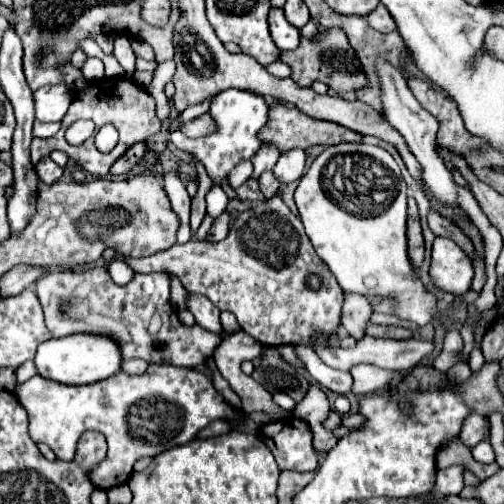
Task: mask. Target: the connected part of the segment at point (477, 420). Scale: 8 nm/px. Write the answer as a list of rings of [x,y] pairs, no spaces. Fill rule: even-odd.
[[[471,413],[471,417],[467,417],[463,431],[461,431],[461,441],[467,447],[475,447],[481,441],[489,439],[489,419],[487,417],[479,417],[477,413]]]

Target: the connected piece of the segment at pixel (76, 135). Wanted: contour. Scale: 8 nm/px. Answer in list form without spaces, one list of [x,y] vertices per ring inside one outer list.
[[[79,120],[66,131],[65,138],[72,145],[79,145],[95,133],[95,126],[90,120]]]

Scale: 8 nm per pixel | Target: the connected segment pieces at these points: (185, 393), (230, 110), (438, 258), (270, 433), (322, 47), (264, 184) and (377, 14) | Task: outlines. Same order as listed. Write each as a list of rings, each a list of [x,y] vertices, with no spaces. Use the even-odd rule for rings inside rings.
[[[151,363],[141,375],[115,373],[93,385],[63,387],[33,375],[15,389],[17,399],[29,413],[29,435],[47,443],[57,459],[71,461],[81,433],[93,429],[107,437],[107,457],[95,467],[95,487],[111,489],[131,477],[131,467],[141,457],[155,457],[171,447],[189,443],[215,419],[235,421],[237,411],[215,391],[211,379],[187,367]]]
[[[225,89],[221,91],[213,103],[211,103],[211,109],[209,113],[213,115],[213,119],[217,121],[219,125],[219,131],[207,135],[207,137],[201,137],[201,139],[189,139],[185,137],[181,131],[173,131],[169,135],[169,141],[181,149],[181,151],[187,151],[187,153],[193,153],[207,169],[209,177],[215,181],[213,189],[206,194],[206,214],[209,217],[217,217],[219,213],[225,211],[228,204],[228,197],[223,193],[219,181],[225,179],[229,175],[229,171],[243,159],[251,159],[259,147],[261,147],[261,141],[257,137],[259,129],[267,123],[267,103],[261,95],[255,95],[251,91],[241,91],[241,89]]]
[[[435,237],[429,273],[439,289],[443,289],[443,291],[457,289],[457,291],[449,291],[449,293],[463,295],[471,289],[473,263],[471,263],[469,255],[459,245],[455,245],[451,239]],[[459,289],[467,289],[467,291],[459,291]]]
[[[287,417],[281,421],[267,423],[261,427],[261,433],[273,441],[271,451],[275,455],[275,461],[281,471],[313,471],[319,463],[319,457],[311,445],[313,433],[311,427],[297,419],[297,417]]]
[[[331,29],[327,33],[319,33],[315,41],[301,37],[301,43],[297,49],[281,53],[281,61],[293,69],[291,79],[297,85],[311,85],[313,81],[323,81],[331,89],[335,89],[337,93],[353,91],[353,89],[367,85],[365,75],[363,75],[359,61],[355,57],[355,51],[351,49],[351,45],[349,45],[349,41],[341,29]]]
[[[265,171],[263,175],[261,175],[261,191],[265,193],[265,197],[267,195],[271,195],[271,193],[275,193],[279,187],[281,187],[281,183],[279,183],[279,179],[275,177],[275,173],[273,171]]]
[[[379,5],[375,11],[371,11],[371,13],[367,15],[367,21],[369,21],[369,25],[371,25],[373,29],[377,29],[377,31],[381,31],[381,33],[391,33],[391,31],[397,29],[395,19],[391,17],[391,13],[389,13],[383,5]]]

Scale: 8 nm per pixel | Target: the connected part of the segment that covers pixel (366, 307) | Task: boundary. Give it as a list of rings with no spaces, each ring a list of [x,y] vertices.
[[[345,295],[343,303],[343,313],[341,313],[341,323],[349,331],[351,337],[361,339],[365,335],[365,325],[371,317],[371,303],[363,295]]]

